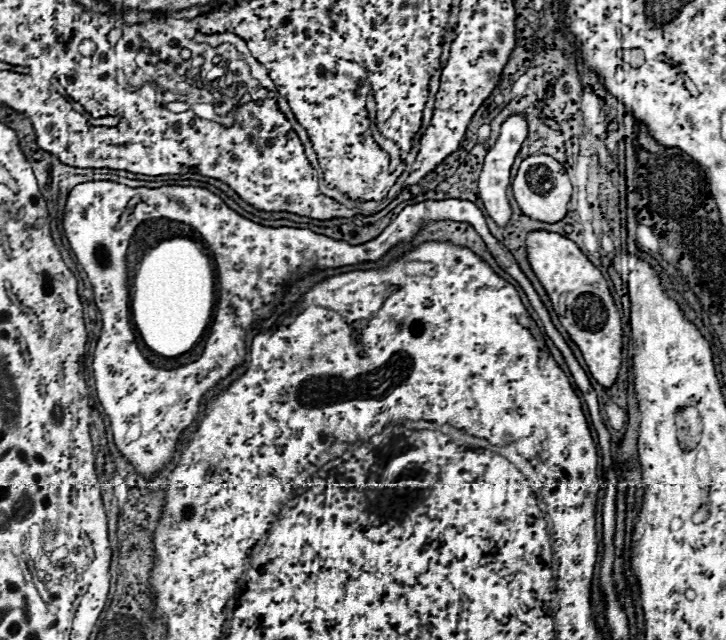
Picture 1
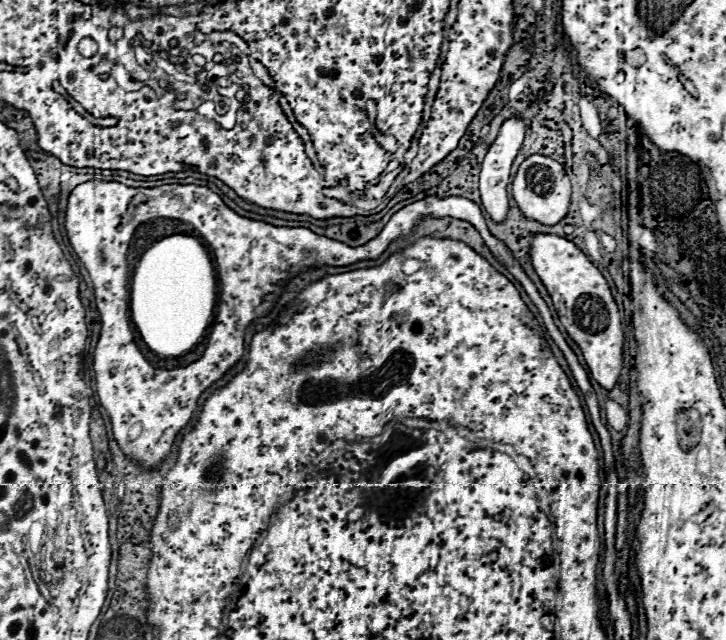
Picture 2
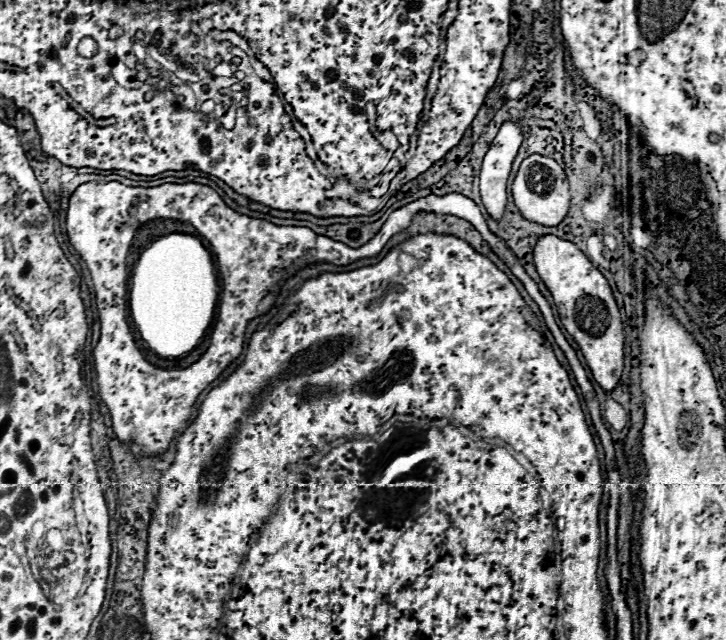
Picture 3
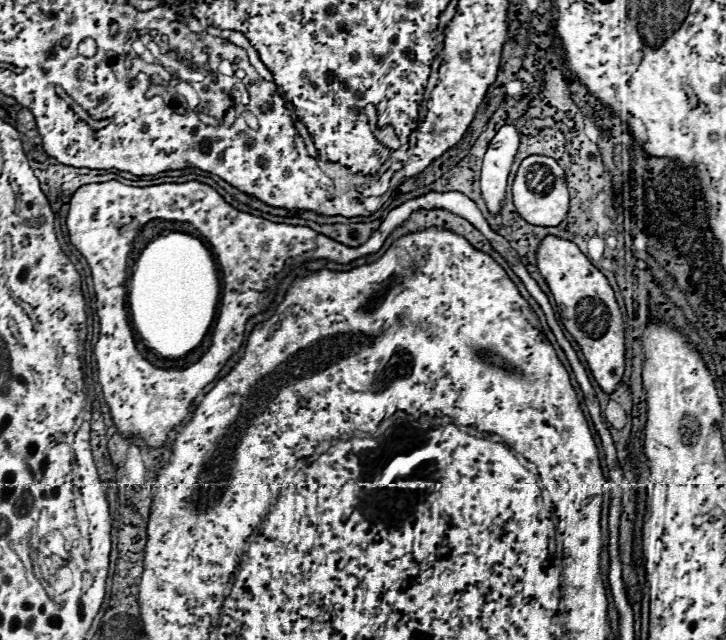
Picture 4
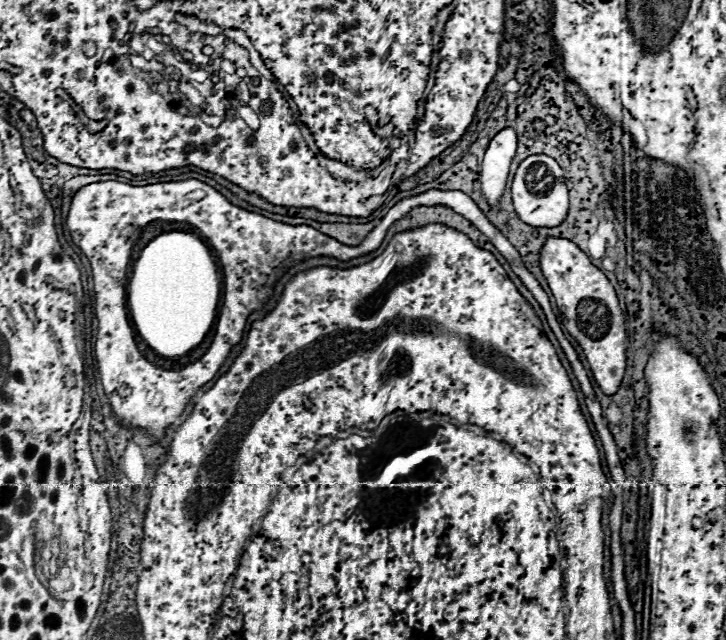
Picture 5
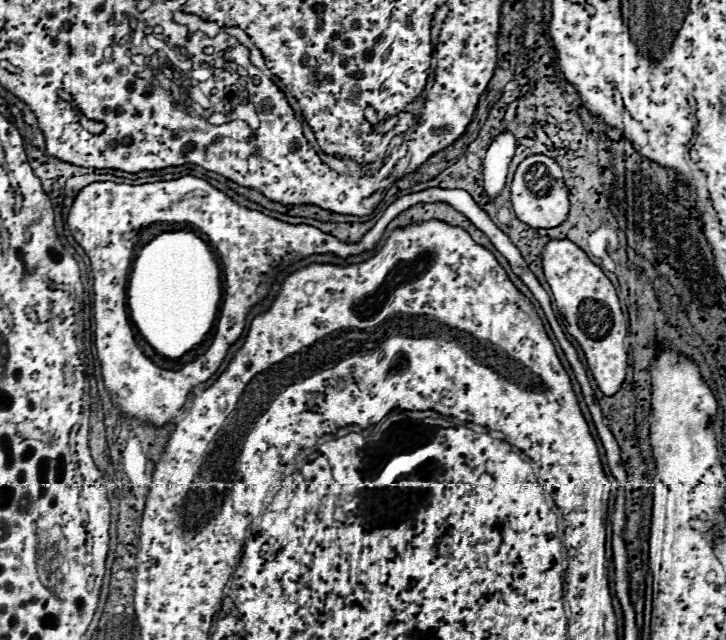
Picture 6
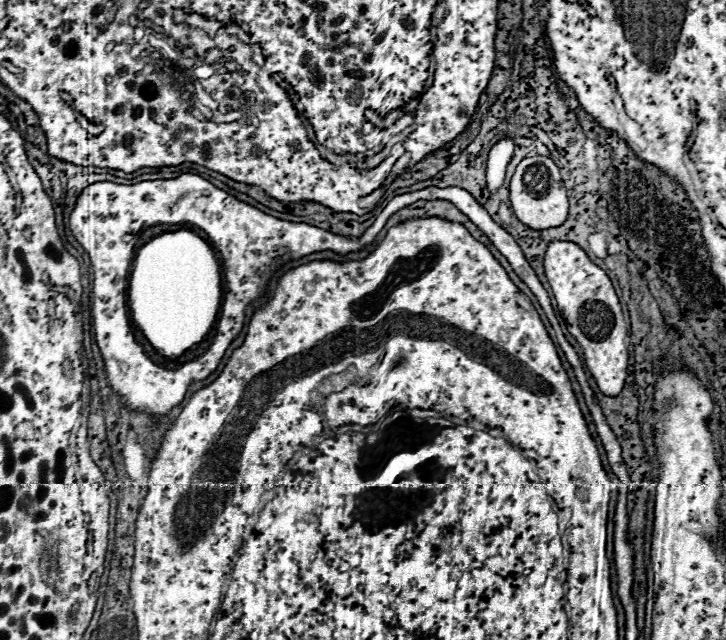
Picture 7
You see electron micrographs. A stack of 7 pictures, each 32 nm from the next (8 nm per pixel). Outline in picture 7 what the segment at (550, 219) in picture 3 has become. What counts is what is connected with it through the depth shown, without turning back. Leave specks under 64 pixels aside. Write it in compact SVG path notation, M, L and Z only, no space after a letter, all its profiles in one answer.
M546 156L524 158L516 166L516 172L510 180L510 202L518 220L522 224L528 224L528 228L548 230L564 224L568 216L568 196L566 196L566 188L562 184L558 166Z

